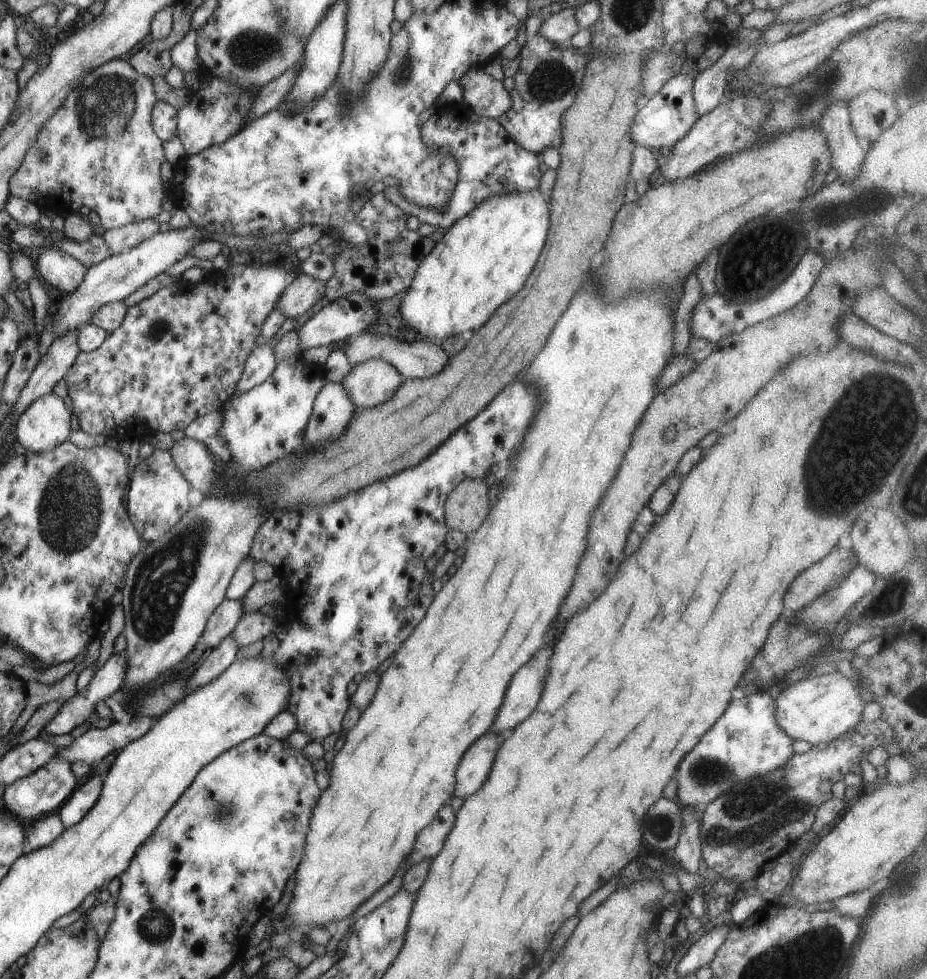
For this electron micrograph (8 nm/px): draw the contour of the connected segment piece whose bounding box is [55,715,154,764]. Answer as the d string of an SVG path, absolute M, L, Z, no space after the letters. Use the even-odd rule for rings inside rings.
M141 715L137 718L127 717L118 723L112 721L104 729L92 726L75 737L68 747L59 749L55 757L66 760L69 764L73 761L90 764L110 752L120 751L128 742L143 736L153 721L149 716Z

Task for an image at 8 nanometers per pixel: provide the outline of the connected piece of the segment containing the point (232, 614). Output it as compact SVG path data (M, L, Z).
M223 599L205 623L205 628L200 636L203 646L205 648L216 647L224 636L230 634L241 617L242 600Z

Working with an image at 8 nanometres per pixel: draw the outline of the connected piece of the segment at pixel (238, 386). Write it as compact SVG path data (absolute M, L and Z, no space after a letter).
M255 345L245 359L239 380L234 384L234 392L245 392L261 384L275 368L275 354L268 345Z

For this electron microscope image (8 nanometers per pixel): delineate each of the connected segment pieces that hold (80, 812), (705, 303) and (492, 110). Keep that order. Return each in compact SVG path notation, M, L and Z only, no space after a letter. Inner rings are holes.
M93 775L74 790L57 808L56 812L64 827L74 825L97 802L102 782Z
M806 252L790 276L782 280L781 284L778 284L759 300L736 303L717 292L701 297L691 311L690 332L697 339L715 344L717 340L723 339L724 336L736 335L748 326L785 312L788 308L795 306L809 292L815 277L824 264L821 255Z
M468 68L457 81L462 88L462 103L477 116L497 119L509 110L509 92L482 69Z

